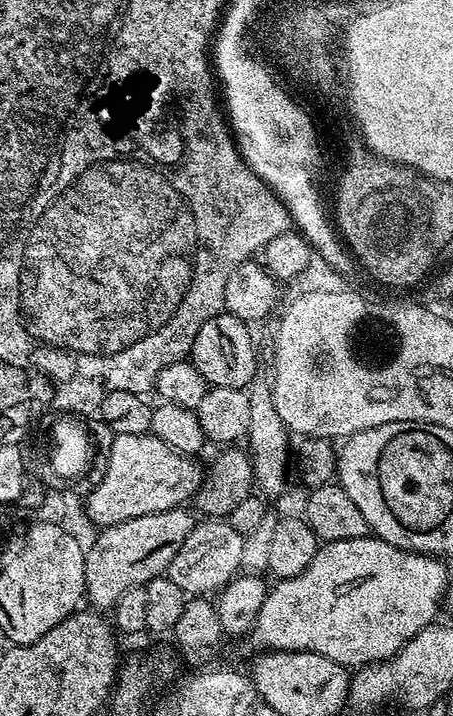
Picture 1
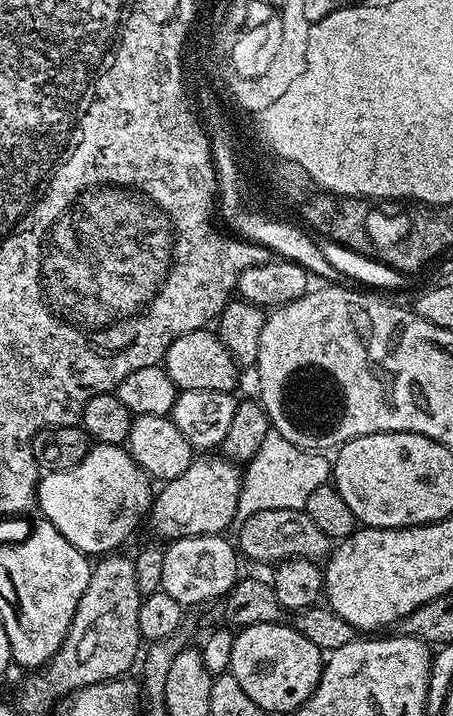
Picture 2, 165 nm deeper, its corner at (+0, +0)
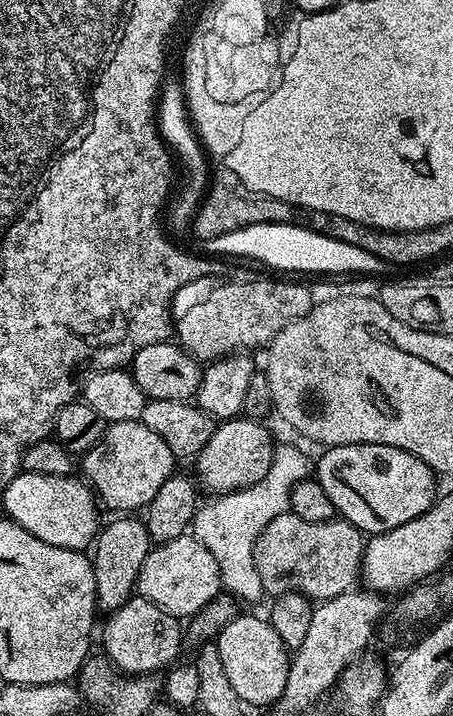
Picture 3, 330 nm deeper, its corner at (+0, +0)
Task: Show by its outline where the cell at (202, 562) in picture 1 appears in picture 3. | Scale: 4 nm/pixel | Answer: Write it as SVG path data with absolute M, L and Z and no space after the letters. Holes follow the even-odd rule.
M179 536L165 544L155 545L149 551L136 579L135 591L154 602L154 606L166 610L166 614L177 618L191 618L216 596L221 595L218 562L214 562L214 554L210 554L210 550L206 550L206 546L202 546L202 542L195 536Z

